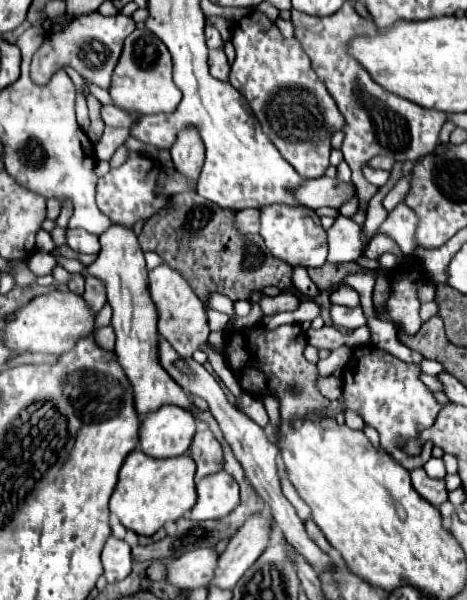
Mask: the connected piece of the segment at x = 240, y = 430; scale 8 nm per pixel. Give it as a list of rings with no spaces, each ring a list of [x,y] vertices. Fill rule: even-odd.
[[[160,339],[160,349],[158,349],[158,351],[160,351],[160,363],[162,363],[162,367],[168,371],[168,375],[170,375],[188,395],[198,395],[198,397],[202,397],[202,399],[208,401],[210,413],[216,417],[216,421],[218,421],[218,425],[220,425],[220,429],[222,429],[222,433],[224,433],[224,439],[226,439],[228,445],[232,447],[234,457],[240,461],[240,465],[242,465],[242,469],[244,469],[244,473],[246,473],[246,479],[248,479],[248,481],[252,483],[252,487],[260,493],[260,497],[270,505],[270,513],[272,513],[276,525],[280,527],[280,531],[284,533],[286,541],[288,541],[292,547],[296,547],[296,551],[312,565],[312,569],[316,569],[316,573],[324,573],[324,571],[332,569],[332,567],[334,567],[334,561],[332,561],[318,545],[314,545],[314,541],[304,533],[304,523],[298,519],[296,511],[292,509],[292,505],[286,501],[286,497],[284,497],[282,491],[280,491],[280,477],[278,477],[278,447],[270,441],[268,433],[266,433],[262,427],[258,427],[250,417],[246,417],[236,405],[230,405],[230,403],[228,403],[228,399],[226,399],[222,387],[220,387],[218,381],[204,369],[204,365],[196,363],[194,359],[188,359],[190,367],[192,367],[194,373],[196,373],[196,375],[190,377],[190,375],[180,373],[180,371],[174,367],[174,361],[178,359],[178,353],[172,349],[172,345],[170,345],[166,339]]]

